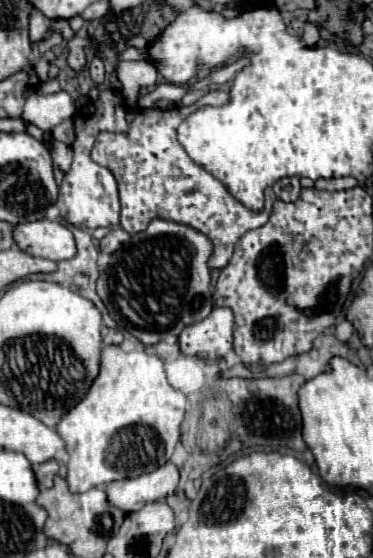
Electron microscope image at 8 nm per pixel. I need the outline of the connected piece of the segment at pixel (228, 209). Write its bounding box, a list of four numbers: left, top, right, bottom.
[91,91,275,269]

